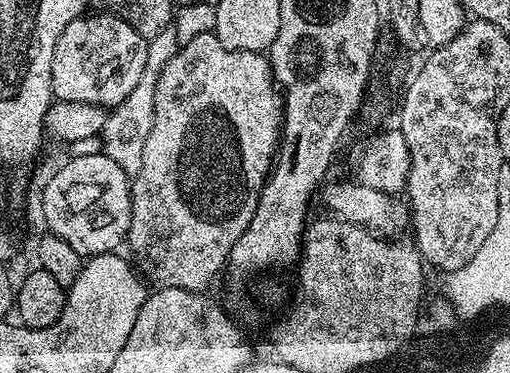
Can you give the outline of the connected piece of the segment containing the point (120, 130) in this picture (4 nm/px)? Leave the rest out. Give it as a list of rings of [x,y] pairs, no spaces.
[[[171,24],[164,27],[154,38],[149,39],[148,51],[145,53],[145,65],[142,68],[140,78],[135,81],[125,100],[115,107],[105,120],[100,135],[102,139],[103,153],[124,170],[127,177],[133,178],[140,170],[143,162],[143,148],[146,143],[148,132],[152,128],[152,116],[154,115],[155,86],[159,80],[159,73],[164,64],[174,54],[180,43],[176,38],[176,30]]]

